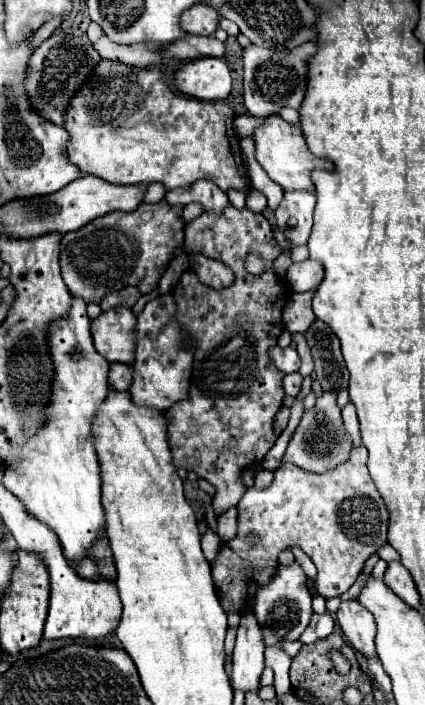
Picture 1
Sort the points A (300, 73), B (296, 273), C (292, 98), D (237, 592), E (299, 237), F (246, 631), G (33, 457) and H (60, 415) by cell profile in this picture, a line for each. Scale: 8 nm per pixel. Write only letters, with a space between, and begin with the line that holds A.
A C
B
D
E
F
G H

